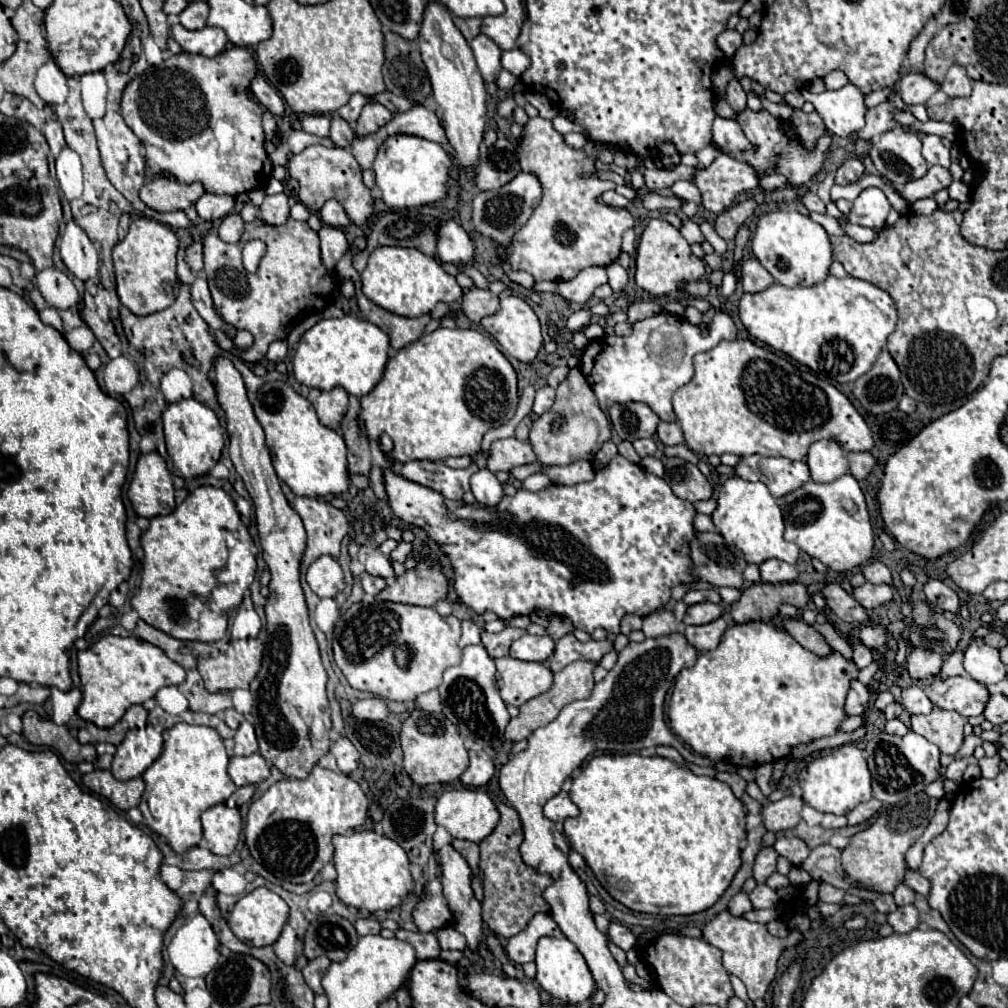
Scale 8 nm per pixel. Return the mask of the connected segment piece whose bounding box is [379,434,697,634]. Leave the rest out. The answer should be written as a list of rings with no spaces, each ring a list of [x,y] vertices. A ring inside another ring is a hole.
[[[387,434],[379,436],[379,450],[385,454],[385,458],[389,462],[389,466],[383,468],[383,476],[385,476],[385,490],[387,490],[387,498],[389,498],[389,506],[393,510],[393,514],[397,518],[421,528],[441,548],[441,552],[449,556],[451,568],[453,568],[453,574],[455,574],[453,588],[455,588],[457,596],[461,598],[461,602],[465,606],[469,606],[473,612],[477,612],[477,614],[495,612],[499,618],[513,618],[513,616],[519,616],[519,614],[531,614],[533,610],[547,610],[547,612],[553,612],[555,616],[569,618],[575,628],[581,628],[587,634],[593,634],[595,628],[603,628],[609,634],[619,634],[621,632],[619,624],[621,624],[621,618],[625,614],[637,614],[637,616],[645,618],[647,614],[663,608],[671,600],[671,588],[673,586],[697,582],[697,578],[693,576],[693,560],[689,556],[689,544],[695,538],[695,528],[693,528],[695,508],[693,508],[693,504],[687,502],[687,500],[677,498],[663,478],[645,472],[639,464],[633,464],[633,462],[625,460],[623,456],[615,456],[603,470],[597,472],[597,476],[591,482],[581,482],[581,484],[575,484],[575,486],[551,484],[551,486],[547,486],[547,488],[543,488],[539,492],[529,492],[529,490],[519,488],[515,496],[503,496],[503,500],[491,512],[491,508],[481,506],[481,504],[463,504],[463,506],[459,506],[457,500],[447,500],[447,498],[443,498],[443,494],[439,494],[439,492],[435,492],[435,490],[431,490],[427,486],[419,486],[419,484],[415,484],[415,482],[411,482],[407,478],[403,478],[401,474],[397,474],[393,470],[393,458],[389,456],[391,450],[393,450],[393,442],[391,442],[391,438]]]

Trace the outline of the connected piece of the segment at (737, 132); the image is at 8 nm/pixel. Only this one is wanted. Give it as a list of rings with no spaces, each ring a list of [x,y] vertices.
[[[719,116],[713,122],[713,144],[733,156],[745,150],[755,150],[755,146],[747,142],[747,136],[743,134],[741,126],[735,120],[725,120]]]

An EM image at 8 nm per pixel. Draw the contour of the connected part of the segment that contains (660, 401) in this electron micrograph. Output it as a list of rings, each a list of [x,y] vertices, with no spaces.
[[[715,312],[709,334],[703,334],[699,326],[671,314],[657,314],[635,322],[631,336],[603,336],[589,342],[581,358],[581,372],[591,384],[599,406],[607,412],[613,402],[643,402],[659,414],[661,420],[673,422],[675,412],[671,396],[677,388],[685,386],[693,378],[693,356],[697,352],[711,350],[721,340],[735,340],[737,328],[729,314]]]

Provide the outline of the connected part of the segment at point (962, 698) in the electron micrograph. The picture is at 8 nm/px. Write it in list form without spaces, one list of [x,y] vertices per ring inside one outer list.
[[[945,678],[929,682],[923,686],[927,698],[937,704],[941,710],[955,710],[965,718],[983,714],[983,708],[989,700],[989,692],[983,684],[973,678]]]

